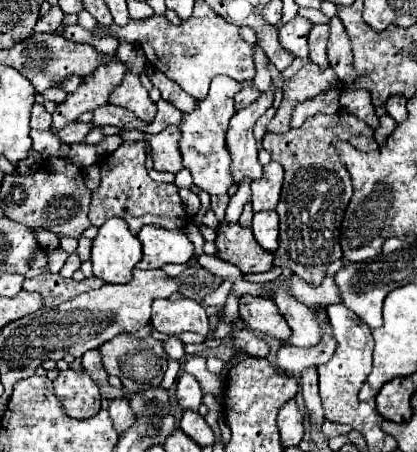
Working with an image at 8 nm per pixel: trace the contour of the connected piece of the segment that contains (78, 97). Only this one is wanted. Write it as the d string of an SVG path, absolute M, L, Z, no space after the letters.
M113 60L107 66L99 66L89 78L83 78L83 84L67 96L65 102L57 104L57 110L53 112L53 132L59 132L65 124L77 120L83 112L95 110L97 106L105 104L113 88L123 80L127 68L123 62Z

